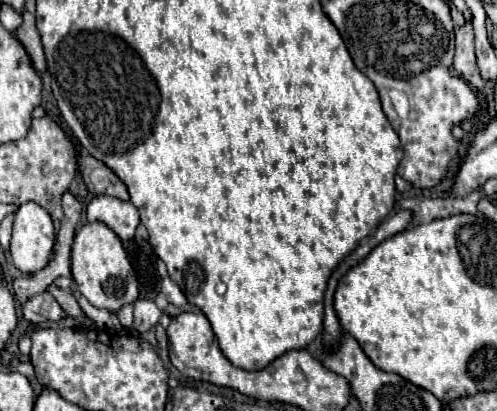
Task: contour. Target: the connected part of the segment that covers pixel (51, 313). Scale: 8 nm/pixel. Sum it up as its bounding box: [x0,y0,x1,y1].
[23,292,65,324]

